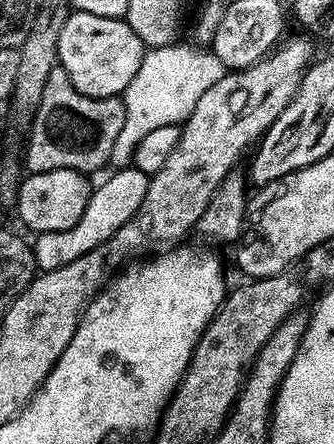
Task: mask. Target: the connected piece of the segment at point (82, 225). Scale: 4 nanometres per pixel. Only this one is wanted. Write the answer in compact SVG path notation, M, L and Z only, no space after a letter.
M128 166L113 172L100 187L92 191L89 202L86 204L85 214L78 219L76 226L69 230L47 231L38 233L32 243L32 252L35 256L36 267L42 272L60 269L69 262L76 261L89 252L94 252L97 246L103 245L129 220L139 212L141 202L148 192L148 173Z

